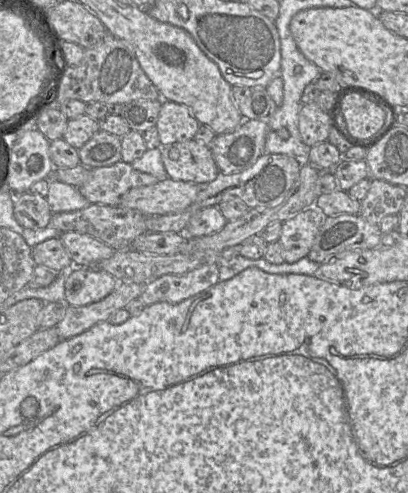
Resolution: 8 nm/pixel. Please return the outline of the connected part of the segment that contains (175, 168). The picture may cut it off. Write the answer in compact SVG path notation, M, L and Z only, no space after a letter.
M195 139L162 145L160 150L164 168L172 180L206 185L219 174L210 147Z

